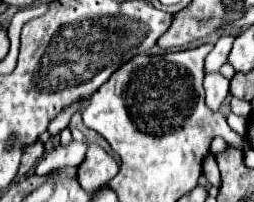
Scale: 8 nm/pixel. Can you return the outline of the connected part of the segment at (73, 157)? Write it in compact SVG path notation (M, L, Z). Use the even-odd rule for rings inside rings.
M70 141L68 145L58 145L50 153L46 153L36 165L36 175L48 175L52 169L66 165L80 165L84 161L88 143L86 141Z

